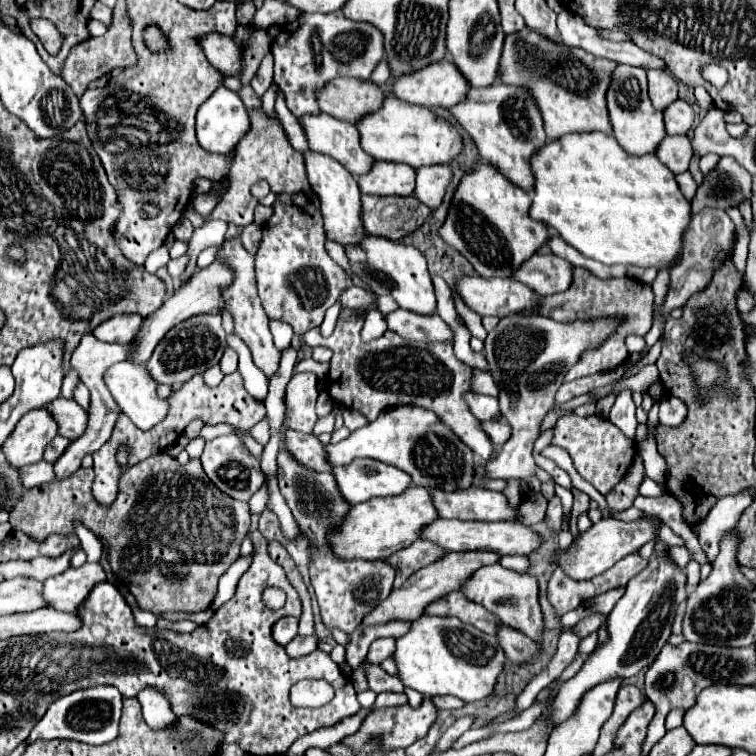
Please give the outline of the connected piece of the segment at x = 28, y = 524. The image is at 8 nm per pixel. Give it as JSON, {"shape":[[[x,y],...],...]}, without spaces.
{"shape":[[[159,452],[133,468],[129,468],[119,482],[119,494],[111,508],[103,508],[95,502],[91,494],[93,484],[93,468],[79,468],[69,478],[55,478],[47,484],[29,488],[23,498],[11,510],[11,526],[13,530],[25,532],[29,538],[41,542],[51,534],[75,534],[75,522],[81,522],[95,536],[107,540],[107,562],[121,582],[121,574],[125,578],[125,588],[135,596],[139,608],[153,612],[157,618],[165,612],[203,612],[213,604],[217,594],[217,582],[225,574],[225,570],[239,558],[241,540],[249,530],[249,506],[245,502],[233,500],[223,494],[213,482],[205,476],[199,460],[189,460],[181,466],[167,452]]]}

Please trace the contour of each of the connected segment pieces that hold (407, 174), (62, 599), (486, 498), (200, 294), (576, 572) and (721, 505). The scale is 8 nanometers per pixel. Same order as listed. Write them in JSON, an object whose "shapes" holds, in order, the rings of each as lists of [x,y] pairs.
{"shapes":[[[[373,162],[371,170],[357,176],[361,194],[379,196],[409,196],[415,188],[415,168],[399,162]]],[[[85,564],[83,568],[67,568],[57,576],[49,576],[43,582],[43,598],[47,606],[55,606],[55,610],[73,612],[85,600],[83,596],[101,582],[107,580],[101,564]]],[[[467,488],[467,490],[431,490],[431,498],[439,510],[441,518],[459,518],[459,520],[513,520],[517,510],[507,504],[507,498],[501,492]]],[[[213,262],[211,266],[207,266],[205,270],[199,270],[197,274],[193,274],[193,278],[177,288],[173,292],[173,296],[169,300],[165,300],[165,304],[149,318],[145,318],[141,330],[137,332],[135,336],[135,348],[133,348],[133,354],[131,354],[131,362],[137,362],[137,364],[143,364],[151,358],[157,342],[167,334],[167,330],[171,330],[175,324],[191,318],[191,316],[197,316],[197,314],[205,314],[205,312],[219,312],[223,308],[223,300],[221,300],[221,288],[223,286],[229,286],[233,280],[233,272],[229,270],[227,264],[221,264],[221,262]]],[[[643,516],[639,522],[621,522],[617,518],[607,518],[607,520],[603,518],[601,522],[593,524],[587,532],[581,532],[577,538],[573,538],[569,548],[557,548],[553,554],[555,556],[553,560],[569,578],[589,580],[605,572],[607,568],[611,568],[615,562],[619,562],[627,554],[637,552],[645,542],[655,538],[659,524],[661,522],[651,516]]],[[[741,492],[739,496],[725,496],[713,506],[707,520],[701,522],[699,526],[695,526],[697,536],[699,536],[699,544],[711,562],[719,554],[719,538],[727,530],[731,530],[731,526],[735,526],[741,512],[751,504],[751,500],[753,498],[747,492]]]]}

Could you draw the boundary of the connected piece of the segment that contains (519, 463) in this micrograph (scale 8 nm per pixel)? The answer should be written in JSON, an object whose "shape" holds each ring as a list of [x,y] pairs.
{"shape":[[[507,316],[501,318],[501,322],[487,334],[485,340],[485,358],[489,364],[489,370],[473,368],[471,376],[471,388],[481,394],[495,396],[499,394],[499,408],[503,418],[511,426],[511,438],[503,444],[501,452],[495,460],[487,462],[487,476],[489,478],[531,478],[537,476],[541,482],[551,482],[551,474],[547,474],[543,468],[539,468],[533,460],[533,444],[539,436],[541,422],[551,410],[573,410],[579,406],[577,398],[569,400],[567,404],[557,404],[555,394],[563,382],[565,372],[579,360],[583,350],[601,344],[619,322],[615,318],[607,320],[577,320],[573,324],[553,322],[551,318],[541,316]]]}

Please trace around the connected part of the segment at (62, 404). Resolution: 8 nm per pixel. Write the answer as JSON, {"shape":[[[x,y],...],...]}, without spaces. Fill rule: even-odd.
{"shape":[[[57,398],[55,402],[45,406],[47,410],[51,410],[51,414],[55,414],[55,420],[59,422],[59,434],[75,440],[85,432],[87,426],[87,412],[73,400],[67,398]]]}

